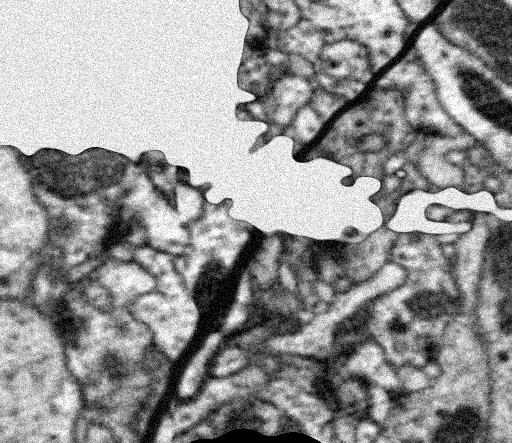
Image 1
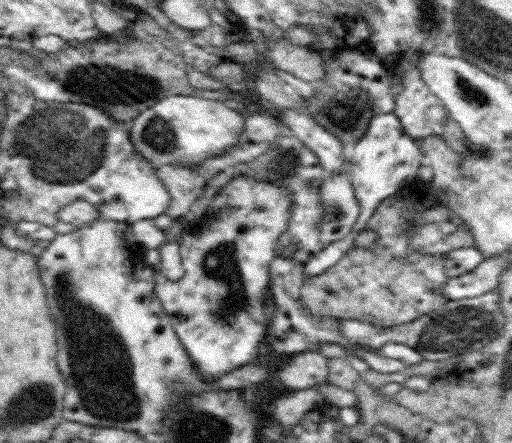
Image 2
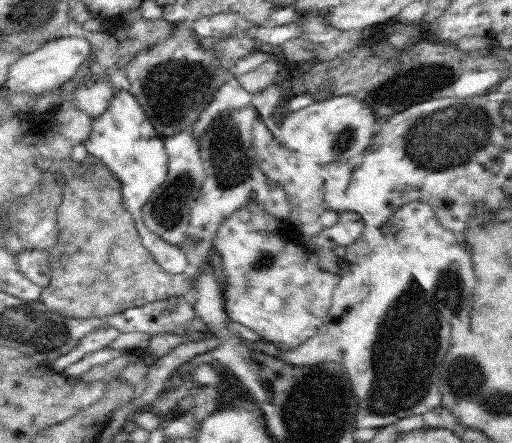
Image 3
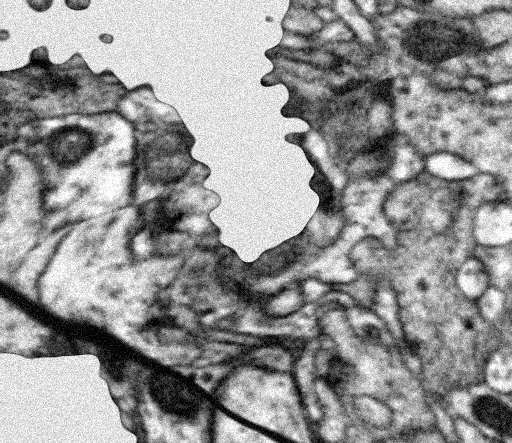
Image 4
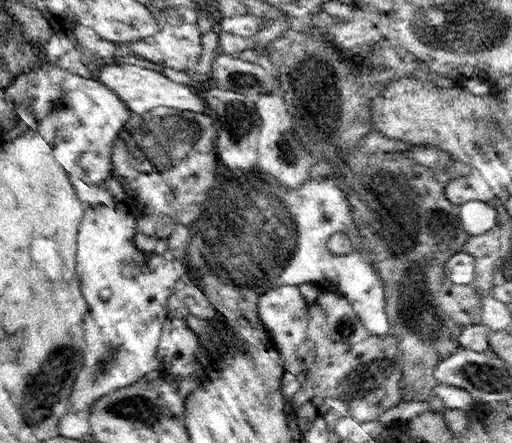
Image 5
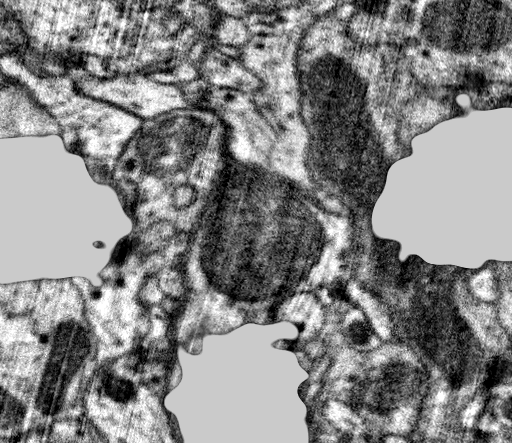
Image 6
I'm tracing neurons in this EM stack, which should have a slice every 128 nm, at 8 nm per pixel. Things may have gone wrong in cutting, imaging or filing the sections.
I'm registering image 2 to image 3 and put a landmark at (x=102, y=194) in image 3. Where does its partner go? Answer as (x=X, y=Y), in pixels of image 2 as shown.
(x=404, y=206)

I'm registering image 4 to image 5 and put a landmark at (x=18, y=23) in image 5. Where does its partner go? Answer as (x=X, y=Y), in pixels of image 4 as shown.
(x=18, y=79)

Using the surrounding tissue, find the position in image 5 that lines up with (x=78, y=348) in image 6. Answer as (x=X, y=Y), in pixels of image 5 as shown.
(x=73, y=363)

